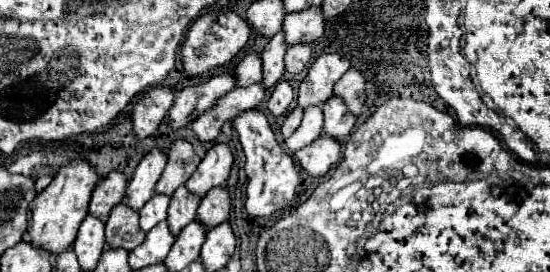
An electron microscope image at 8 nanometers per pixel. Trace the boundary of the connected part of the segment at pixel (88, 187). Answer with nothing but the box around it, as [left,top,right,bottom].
[28,161,98,255]

